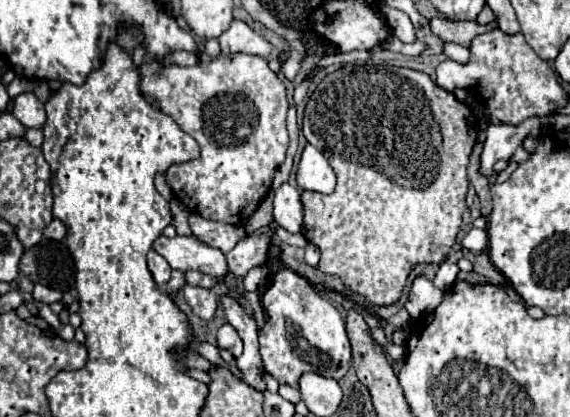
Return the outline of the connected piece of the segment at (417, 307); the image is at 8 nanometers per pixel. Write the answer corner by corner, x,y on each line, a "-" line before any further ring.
416,276
412,280
412,288
404,308
412,318
420,318
432,312
442,302
442,298
444,298
444,292
438,290
426,276

